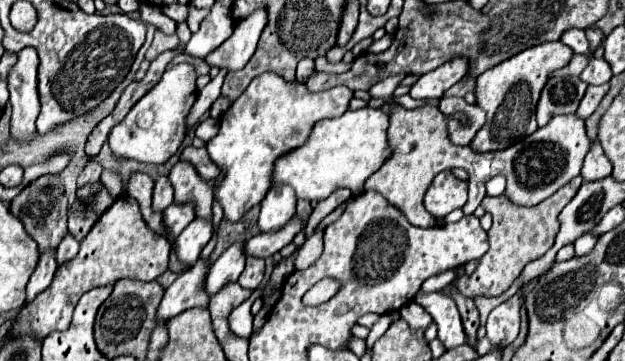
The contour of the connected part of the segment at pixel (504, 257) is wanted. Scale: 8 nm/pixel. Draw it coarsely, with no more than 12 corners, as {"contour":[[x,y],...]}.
{"contour":[[576,176],[548,200],[518,206],[486,196],[490,248],[452,286],[466,298],[500,296],[552,248]]}

